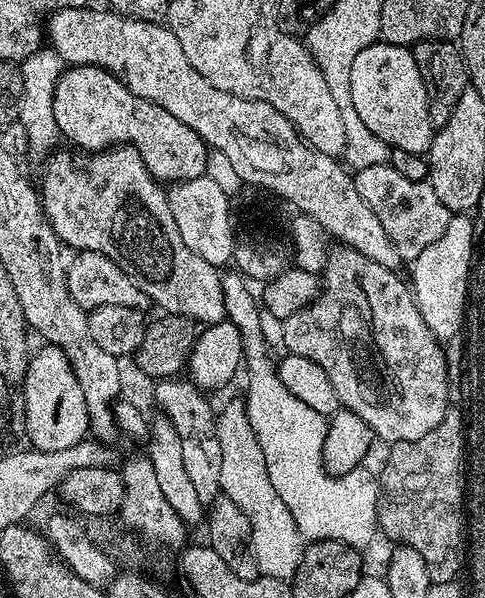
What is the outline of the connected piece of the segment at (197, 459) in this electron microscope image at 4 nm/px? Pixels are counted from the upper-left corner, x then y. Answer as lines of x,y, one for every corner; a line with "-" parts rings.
173,377
159,380
154,386
154,400
178,434
185,472
198,499
208,507
221,494
222,447
217,437
216,411
208,403
208,397
191,380
183,379
185,378

